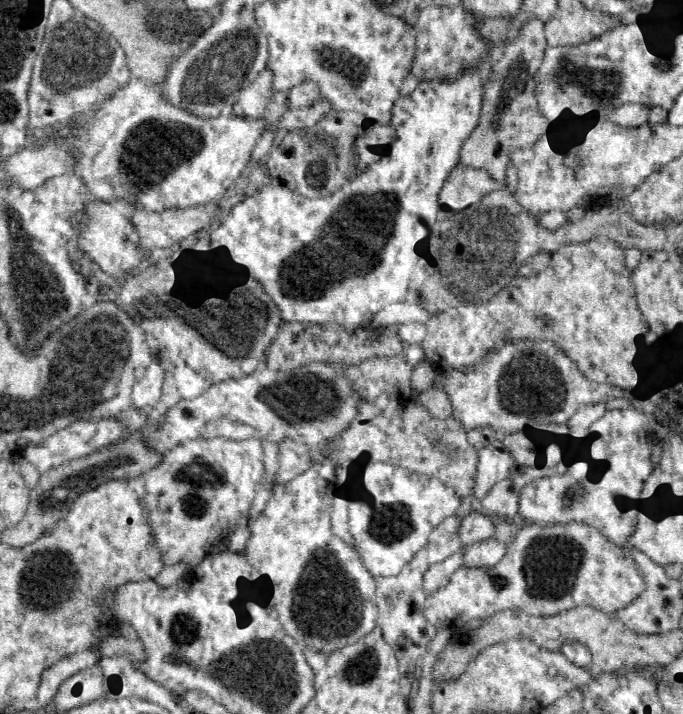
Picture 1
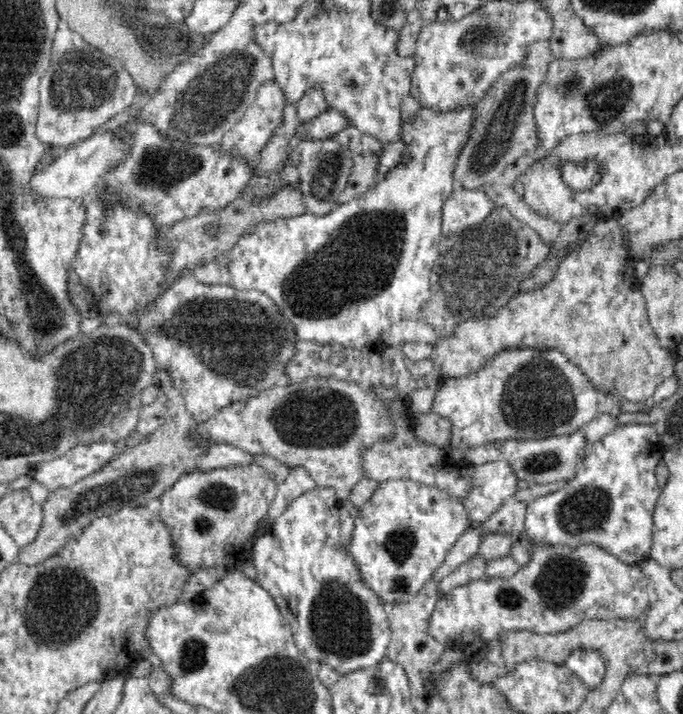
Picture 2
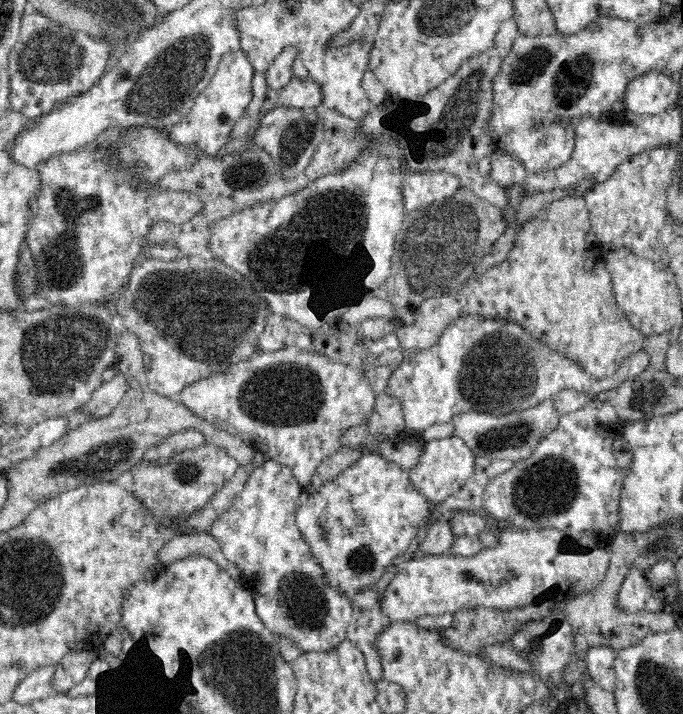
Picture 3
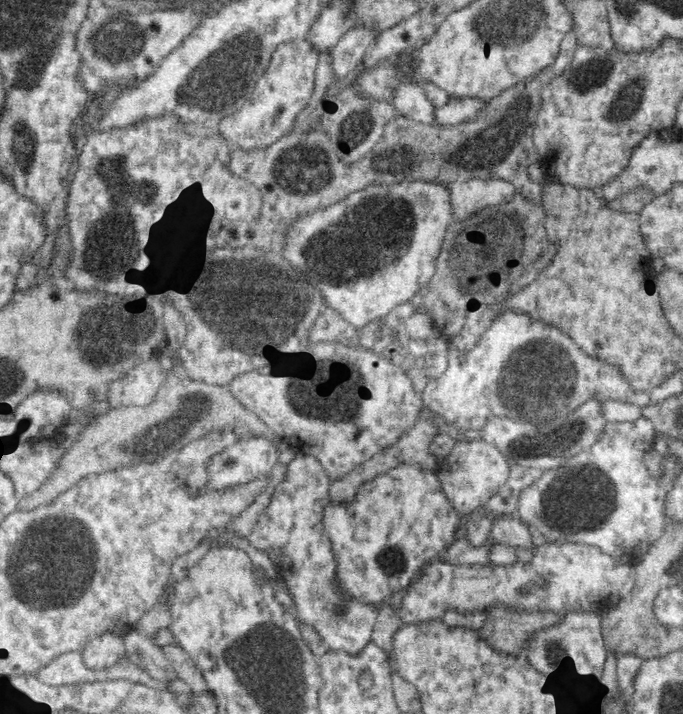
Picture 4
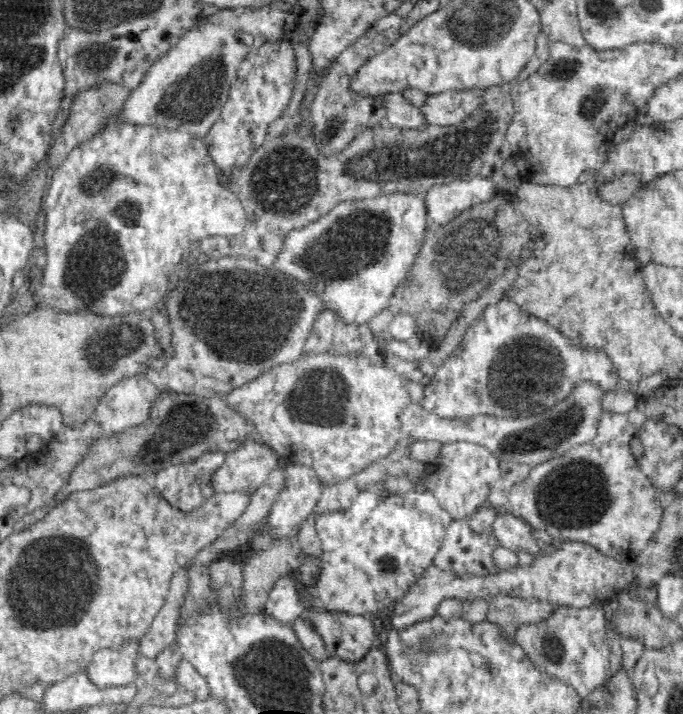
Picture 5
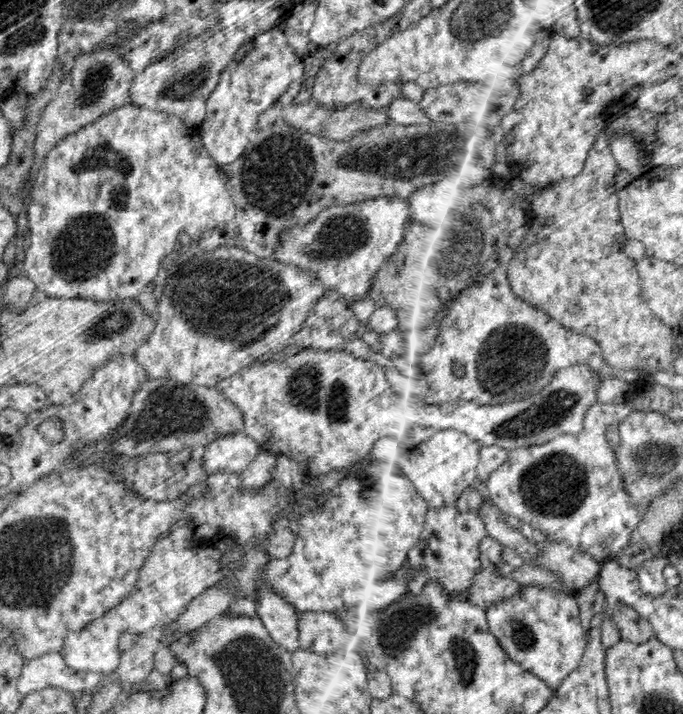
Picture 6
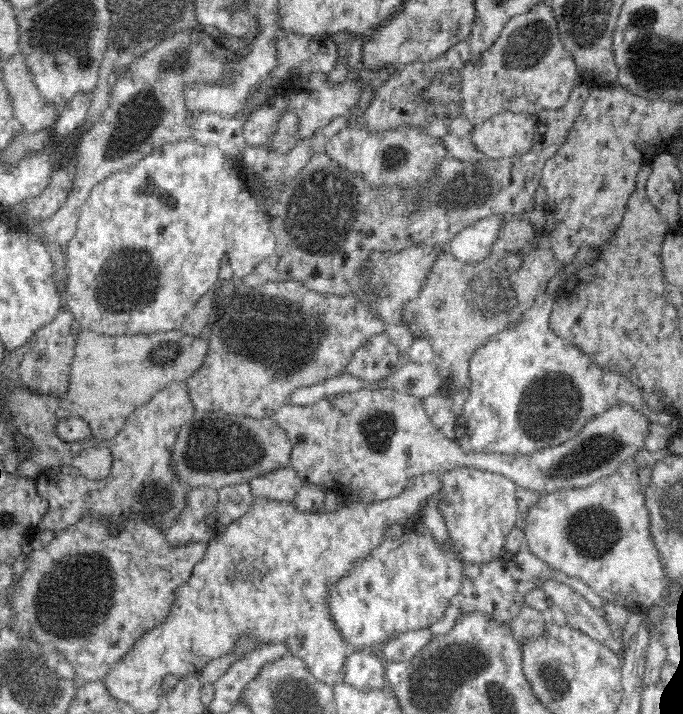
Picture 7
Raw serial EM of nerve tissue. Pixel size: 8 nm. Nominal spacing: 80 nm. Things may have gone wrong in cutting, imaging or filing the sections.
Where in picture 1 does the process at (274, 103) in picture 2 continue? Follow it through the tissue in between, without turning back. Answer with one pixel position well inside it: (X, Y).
(251, 104)

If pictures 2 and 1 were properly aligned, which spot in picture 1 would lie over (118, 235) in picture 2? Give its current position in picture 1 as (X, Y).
(113, 212)

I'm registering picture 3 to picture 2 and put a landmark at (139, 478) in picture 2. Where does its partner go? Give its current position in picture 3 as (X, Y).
(101, 454)

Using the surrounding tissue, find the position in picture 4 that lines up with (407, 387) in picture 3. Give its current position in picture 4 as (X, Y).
(448, 391)

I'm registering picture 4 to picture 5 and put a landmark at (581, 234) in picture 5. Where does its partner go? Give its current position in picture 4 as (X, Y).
(599, 239)

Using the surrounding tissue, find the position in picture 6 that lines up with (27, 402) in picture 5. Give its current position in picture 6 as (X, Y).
(9, 382)

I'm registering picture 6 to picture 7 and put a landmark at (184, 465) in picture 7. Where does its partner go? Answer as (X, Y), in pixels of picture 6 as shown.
(142, 431)

